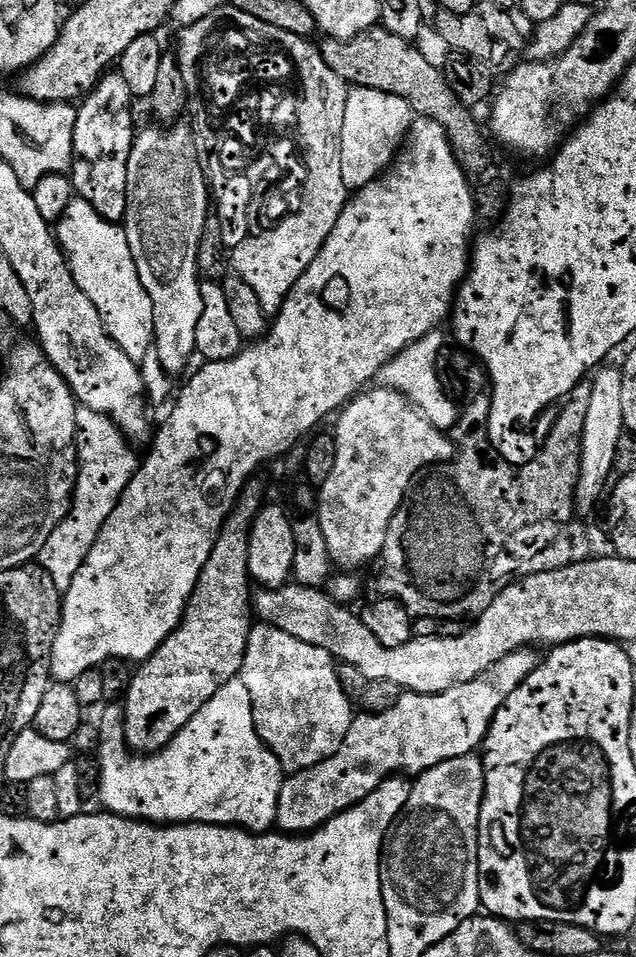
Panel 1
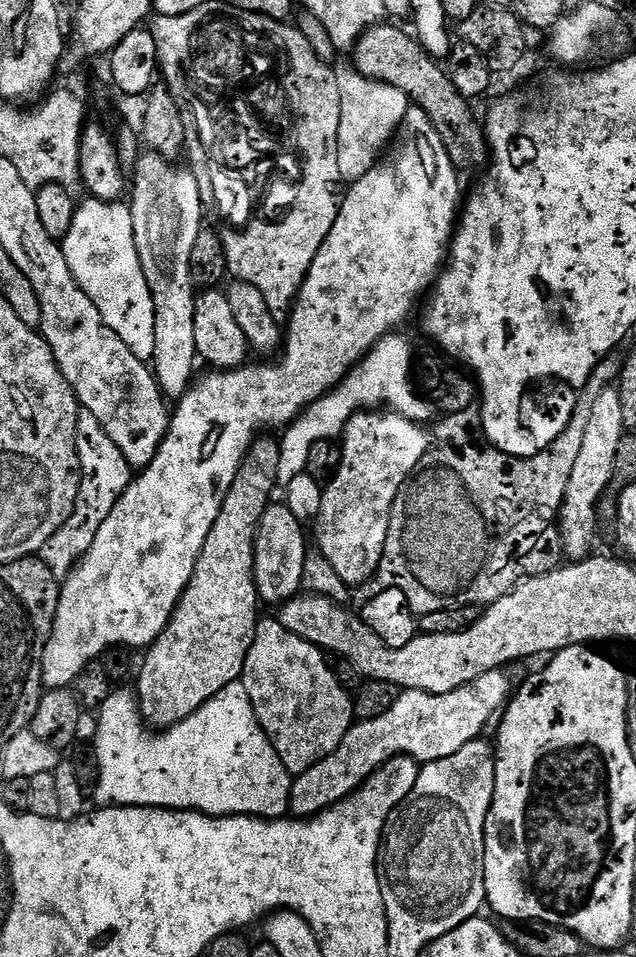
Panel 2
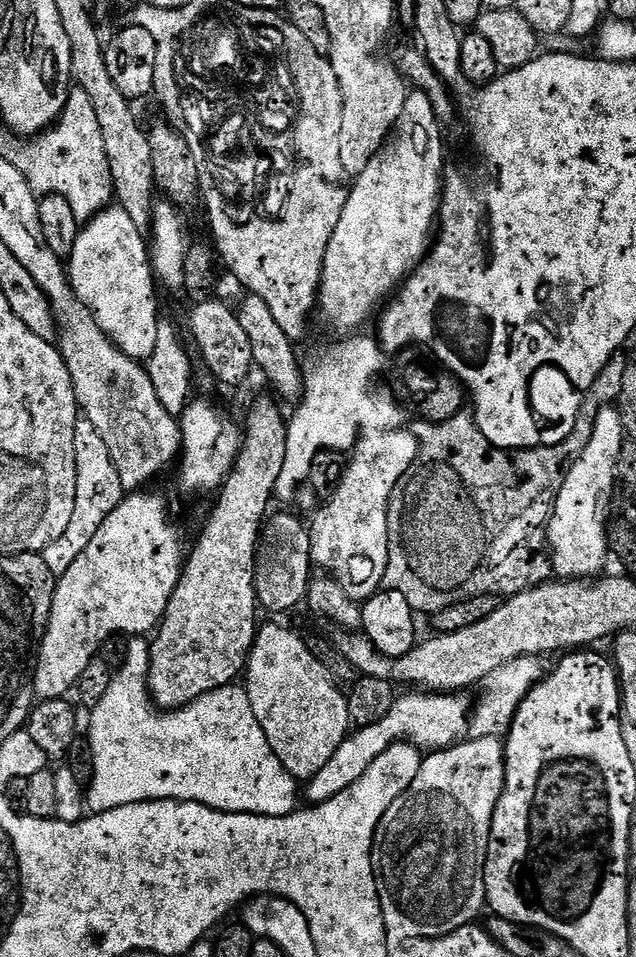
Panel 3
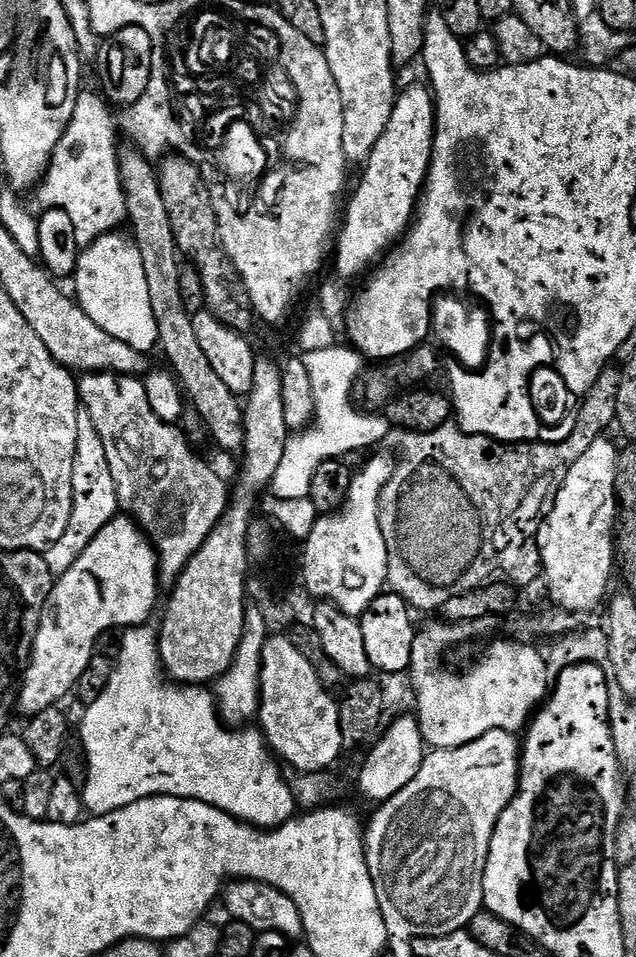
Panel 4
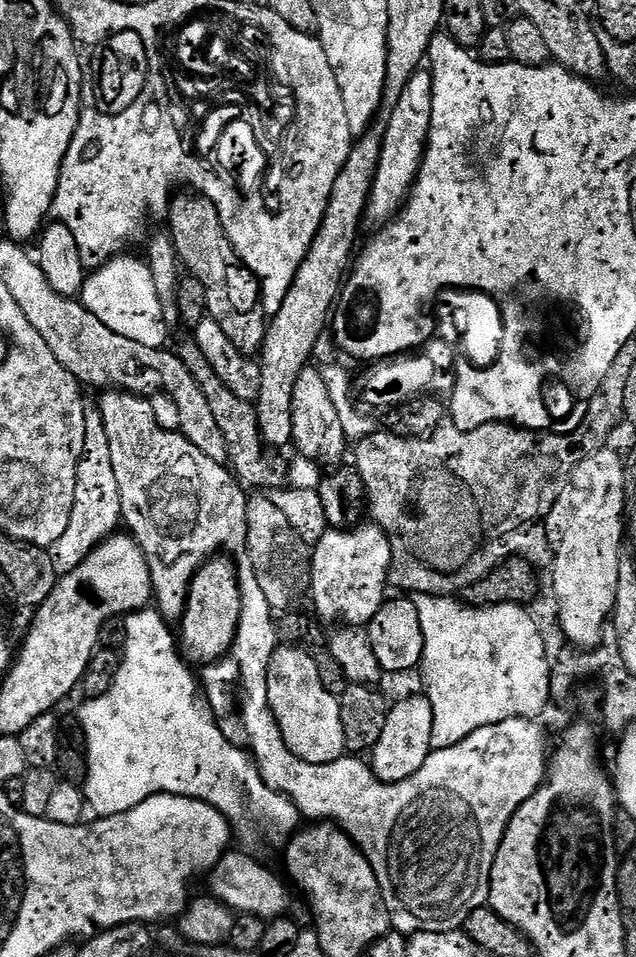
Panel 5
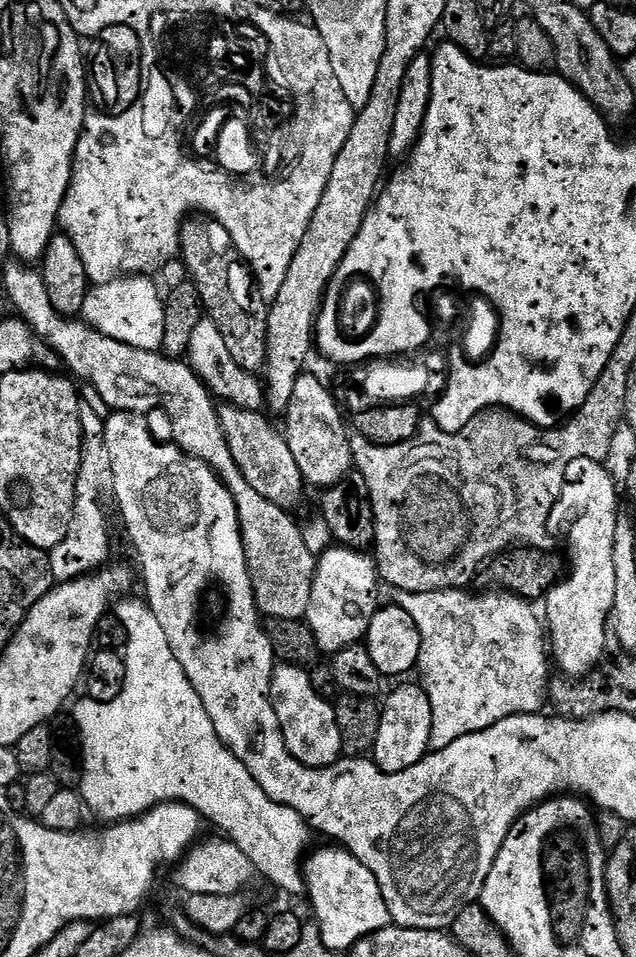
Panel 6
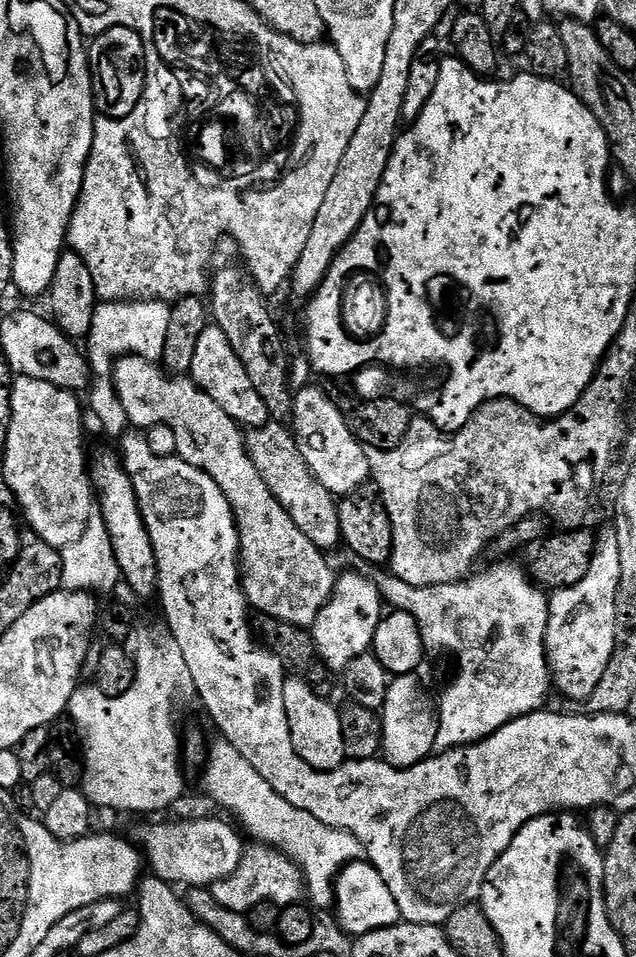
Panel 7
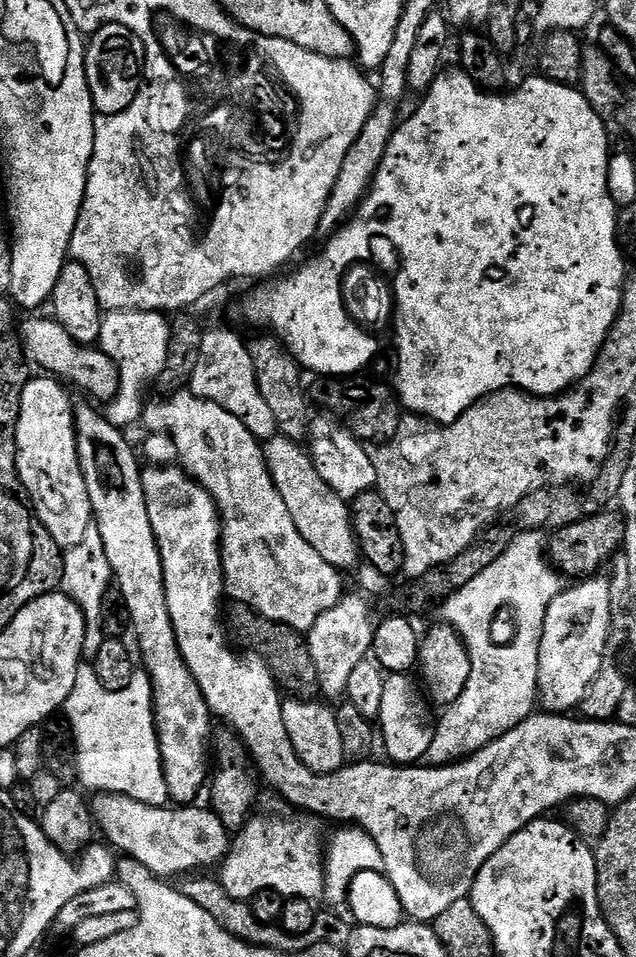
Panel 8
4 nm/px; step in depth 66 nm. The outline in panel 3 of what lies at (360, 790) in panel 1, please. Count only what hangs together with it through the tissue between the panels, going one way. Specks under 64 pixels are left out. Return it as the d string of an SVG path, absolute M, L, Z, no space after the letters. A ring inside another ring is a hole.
M416 694L420 696L404 696L393 699L392 708L378 722L374 722L365 728L356 728L338 746L334 752L334 758L318 770L306 781L308 788L309 805L321 804L354 786L366 770L390 746L401 742L411 742L421 750L439 750L441 748L450 748L454 744L459 744L465 739L468 731L468 722L470 719L470 700L468 704L467 695L464 694Z

